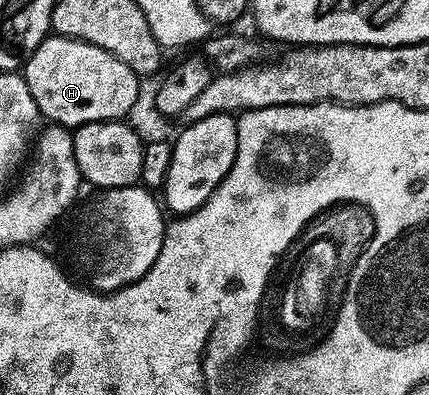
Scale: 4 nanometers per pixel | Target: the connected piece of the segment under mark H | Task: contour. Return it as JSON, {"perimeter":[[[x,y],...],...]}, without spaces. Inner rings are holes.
{"perimeter":[[[52,35],[37,51],[25,61],[27,86],[37,103],[40,114],[47,117],[52,126],[77,130],[83,125],[102,121],[124,120],[137,103],[137,87],[141,79],[126,63],[117,59],[101,47],[93,47],[84,41],[74,41],[72,37]]]}

